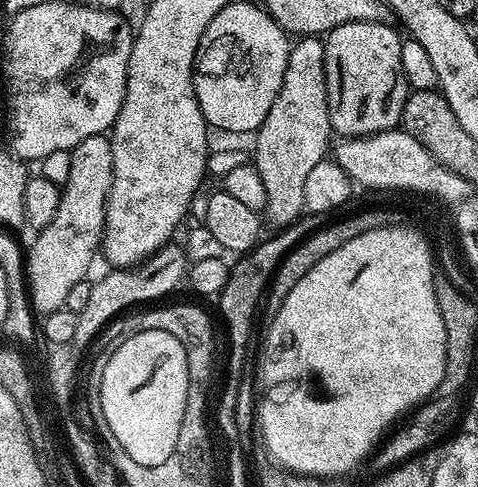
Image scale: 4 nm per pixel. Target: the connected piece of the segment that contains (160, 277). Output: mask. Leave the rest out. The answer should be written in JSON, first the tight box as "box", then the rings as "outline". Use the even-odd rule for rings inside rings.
{"box":[73,245,189,347],"outline":[[[168,245],[154,251],[153,254],[142,263],[136,263],[134,267],[108,270],[108,275],[103,275],[99,280],[94,280],[89,289],[89,301],[85,301],[85,309],[77,313],[77,333],[73,340],[74,346],[87,347],[91,338],[98,336],[116,317],[122,316],[128,309],[137,305],[151,305],[156,301],[163,301],[167,294],[180,282],[184,282],[189,270],[189,258],[176,245]]]}

